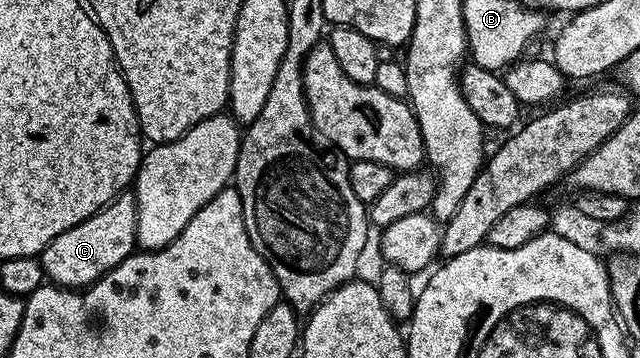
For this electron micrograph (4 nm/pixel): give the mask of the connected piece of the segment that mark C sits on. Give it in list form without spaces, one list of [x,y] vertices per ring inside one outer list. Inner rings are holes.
[[[123,193],[113,203],[102,207],[92,217],[80,225],[60,233],[42,250],[40,262],[45,275],[51,284],[67,289],[85,289],[97,279],[108,274],[113,267],[135,254],[136,221],[138,204],[133,194]]]

